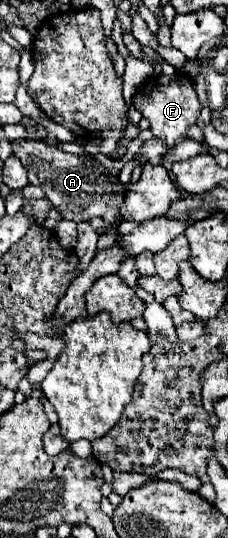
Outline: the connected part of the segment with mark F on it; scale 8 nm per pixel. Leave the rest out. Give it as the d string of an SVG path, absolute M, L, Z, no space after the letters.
M176 71L174 75L152 75L136 93L134 93L134 107L150 121L150 131L154 137L162 139L168 149L172 149L178 141L184 139L184 133L190 125L196 123L200 115L200 101L194 91L192 79Z

